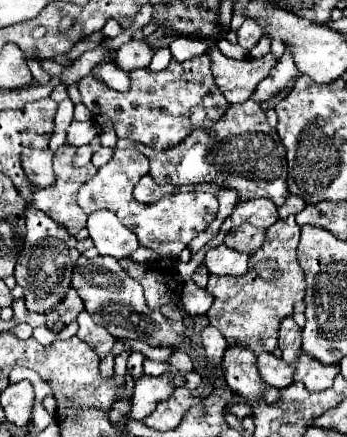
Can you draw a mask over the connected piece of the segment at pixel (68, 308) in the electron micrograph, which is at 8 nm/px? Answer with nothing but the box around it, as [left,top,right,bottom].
[45,289,83,329]

